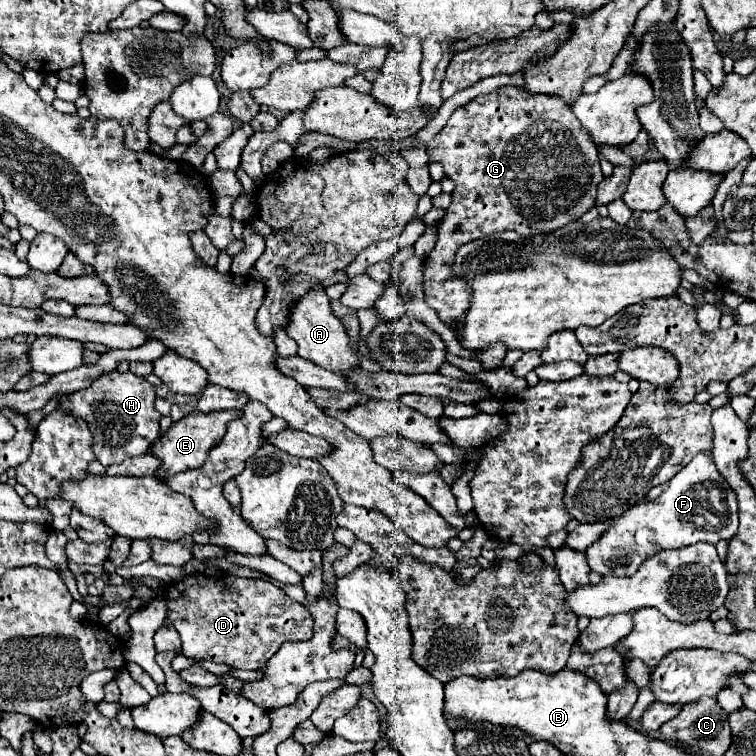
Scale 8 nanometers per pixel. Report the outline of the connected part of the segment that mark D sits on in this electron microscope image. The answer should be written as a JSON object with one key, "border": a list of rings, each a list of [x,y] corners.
{"border":[[[229,574],[187,576],[185,592],[171,586],[163,598],[169,608],[165,624],[177,628],[183,640],[181,654],[189,658],[259,670],[281,644],[313,638],[313,618],[309,610],[265,580],[235,578]]]}

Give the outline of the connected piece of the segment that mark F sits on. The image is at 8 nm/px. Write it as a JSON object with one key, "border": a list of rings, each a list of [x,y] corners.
{"border":[[[701,452],[669,480],[667,490],[657,500],[637,504],[615,518],[605,534],[585,550],[585,556],[589,568],[601,576],[631,576],[659,550],[685,548],[697,542],[717,544],[719,540],[731,540],[737,532],[737,524],[737,498],[715,468],[713,456]]]}

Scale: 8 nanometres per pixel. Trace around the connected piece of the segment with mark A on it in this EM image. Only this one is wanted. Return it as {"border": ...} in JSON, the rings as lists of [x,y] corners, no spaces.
{"border":[[[315,286],[315,290],[309,290],[303,298],[299,298],[299,302],[293,306],[293,310],[289,314],[289,324],[287,324],[285,332],[297,342],[299,356],[311,360],[313,364],[317,364],[325,370],[345,374],[351,368],[357,368],[357,356],[349,348],[349,336],[345,332],[345,326],[341,324],[339,318],[333,316],[333,312],[329,308],[329,298],[327,298],[323,286]]]}

